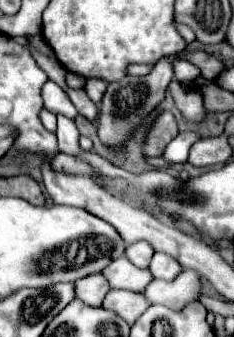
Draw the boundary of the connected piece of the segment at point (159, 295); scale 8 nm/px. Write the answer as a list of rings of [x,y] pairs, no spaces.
[[[183,269],[173,281],[153,279],[145,289],[145,295],[151,303],[167,305],[169,309],[183,309],[187,303],[197,301],[201,295],[201,277],[191,269]]]

